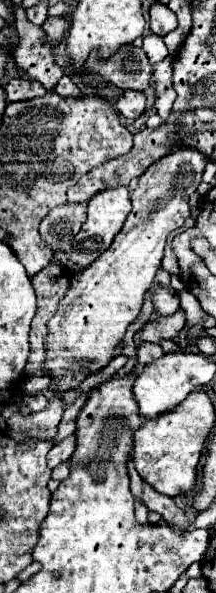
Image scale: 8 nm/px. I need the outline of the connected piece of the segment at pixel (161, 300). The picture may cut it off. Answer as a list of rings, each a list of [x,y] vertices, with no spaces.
[[[154,286],[152,302],[158,316],[170,316],[180,308],[180,298],[170,286]]]

